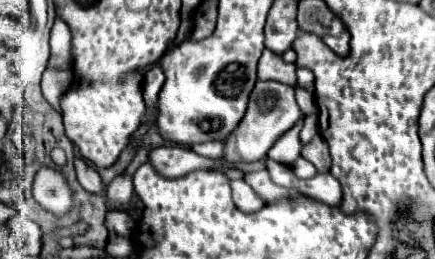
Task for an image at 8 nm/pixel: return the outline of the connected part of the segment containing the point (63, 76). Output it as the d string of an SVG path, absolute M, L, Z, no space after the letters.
M45 70L41 80L41 90L47 102L62 116L60 97L72 80L71 70Z

